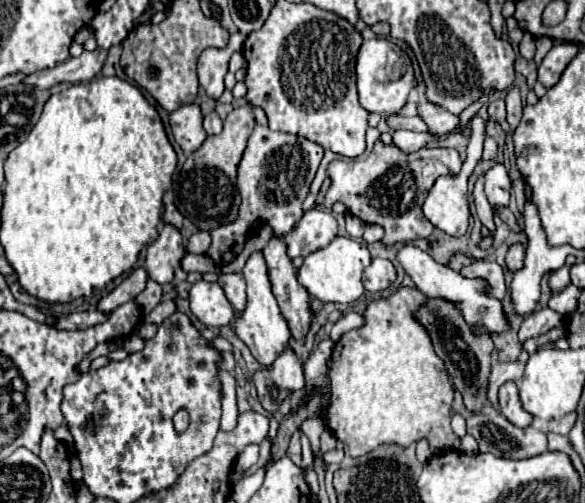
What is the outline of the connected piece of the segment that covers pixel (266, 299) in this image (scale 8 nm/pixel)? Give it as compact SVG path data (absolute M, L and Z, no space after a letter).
M253 252L243 268L243 276L247 282L247 306L243 310L243 314L239 314L237 320L231 322L231 330L233 334L243 340L247 344L247 348L251 350L251 354L255 356L255 360L261 366L271 366L273 360L283 352L283 348L289 344L289 328L285 318L281 316L281 310L277 306L275 296L271 294L271 282L267 276L267 264L265 258L259 252Z

